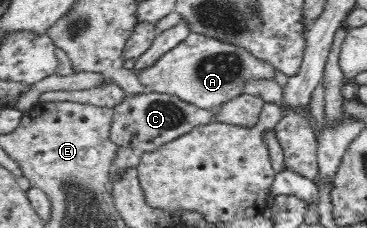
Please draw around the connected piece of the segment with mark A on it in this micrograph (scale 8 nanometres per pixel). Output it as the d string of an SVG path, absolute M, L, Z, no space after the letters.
M191 32L181 44L135 73L141 86L150 92L179 97L203 110L215 110L224 102L244 94L252 80L275 80L277 71L270 62L255 57L241 46Z

